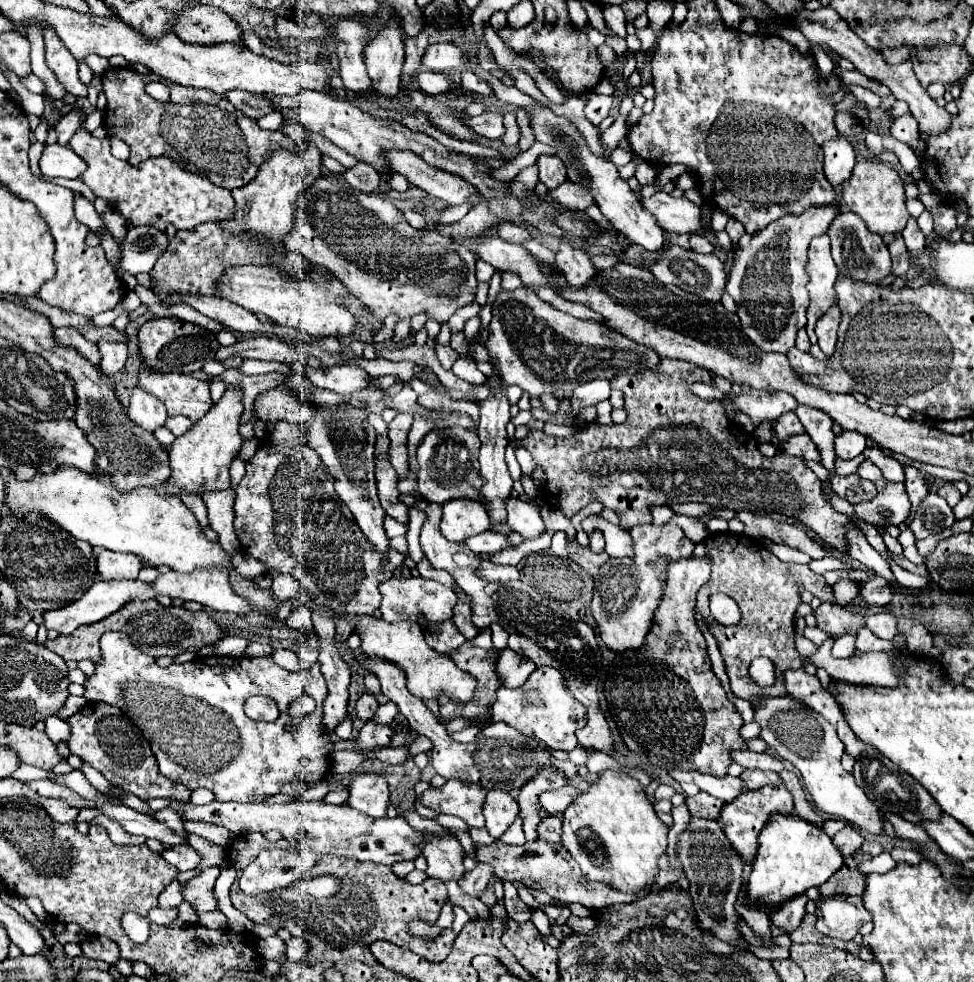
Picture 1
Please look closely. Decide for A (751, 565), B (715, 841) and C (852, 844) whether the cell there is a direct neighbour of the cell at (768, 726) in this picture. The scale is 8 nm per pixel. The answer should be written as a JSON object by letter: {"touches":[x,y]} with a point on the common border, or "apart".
{"A":{"touches":[763,703]},"B":"apart","C":{"touches":[853,827]}}

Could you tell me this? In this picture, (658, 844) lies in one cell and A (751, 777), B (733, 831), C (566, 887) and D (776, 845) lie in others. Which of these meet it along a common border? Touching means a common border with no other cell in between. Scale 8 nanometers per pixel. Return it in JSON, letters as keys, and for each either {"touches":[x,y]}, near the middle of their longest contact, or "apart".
{"A":"apart","B":"apart","C":{"touches":[593,879]},"D":"apart"}

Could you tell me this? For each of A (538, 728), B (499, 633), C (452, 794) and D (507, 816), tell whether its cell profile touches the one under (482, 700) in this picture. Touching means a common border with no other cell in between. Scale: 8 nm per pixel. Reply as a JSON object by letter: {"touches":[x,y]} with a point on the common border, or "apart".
{"A":{"touches":[496,697]},"B":{"touches":[492,640]},"C":"apart","D":"apart"}

